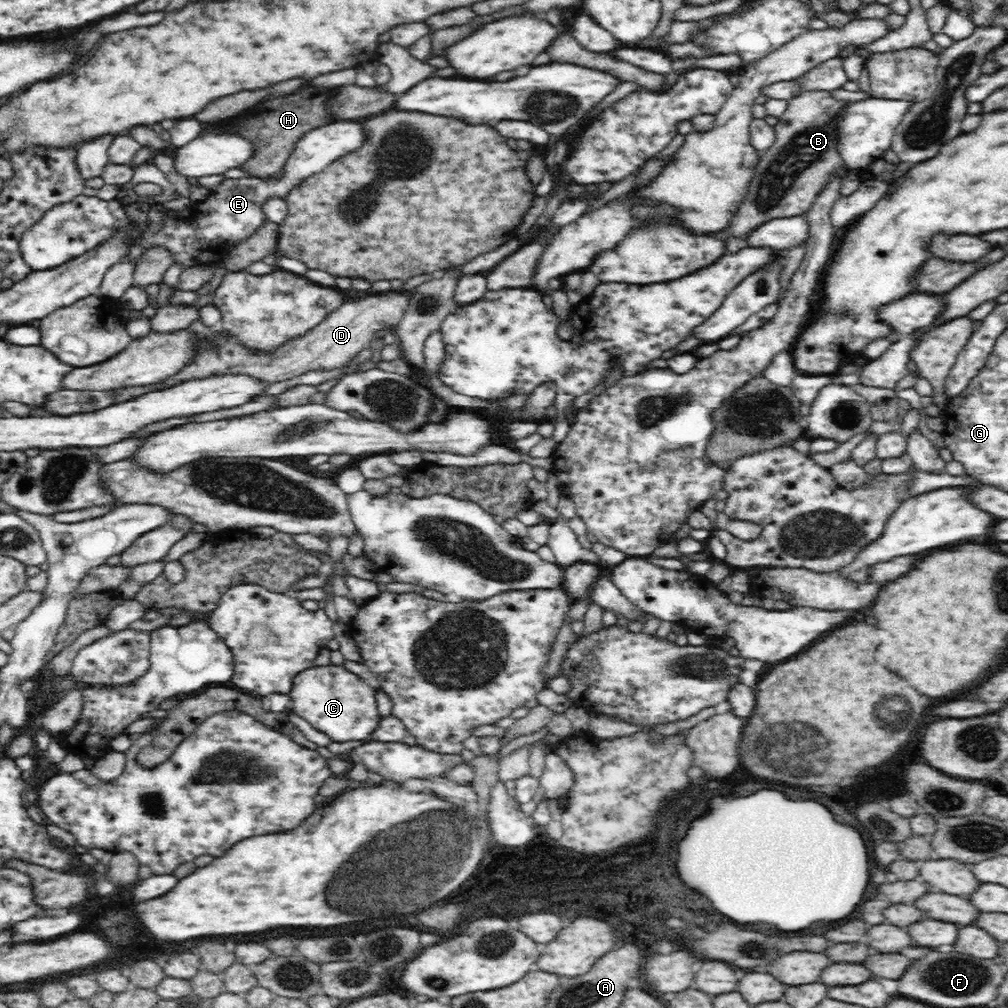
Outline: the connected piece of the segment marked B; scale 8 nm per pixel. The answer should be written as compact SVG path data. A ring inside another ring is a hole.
M808 90L788 101L788 108L777 118L778 122L773 126L774 140L761 152L744 200L738 204L737 210L730 218L729 226L724 231L716 233L720 239L726 240L726 236L744 238L747 232L772 219L805 216L818 200L818 196L821 196L834 180L842 180L851 170L849 162L840 152L840 128L837 121L849 110L850 105L855 103L854 100L836 98L832 91Z

